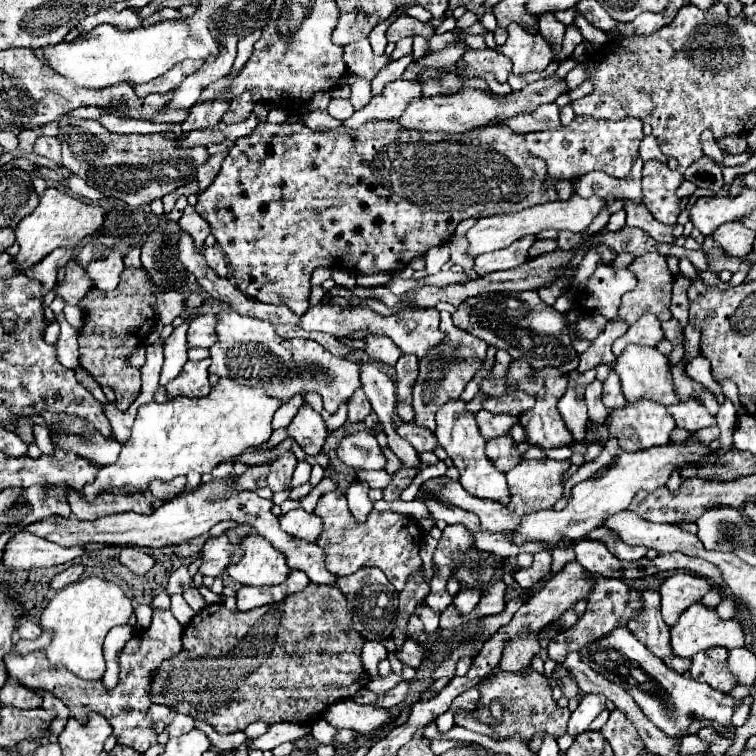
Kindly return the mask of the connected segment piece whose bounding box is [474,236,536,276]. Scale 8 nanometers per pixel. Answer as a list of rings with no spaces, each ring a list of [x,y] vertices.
[[[522,236],[520,240],[516,240],[514,244],[510,244],[504,250],[496,250],[496,252],[478,256],[474,260],[474,270],[478,272],[478,276],[486,276],[490,272],[518,268],[520,264],[526,262],[528,248],[534,244],[534,240],[536,240],[536,236]]]

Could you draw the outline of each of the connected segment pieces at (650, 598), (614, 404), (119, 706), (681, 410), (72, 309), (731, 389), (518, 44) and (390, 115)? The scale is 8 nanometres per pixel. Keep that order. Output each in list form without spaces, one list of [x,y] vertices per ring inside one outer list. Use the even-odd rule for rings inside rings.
[[[642,592],[642,610],[636,618],[628,620],[630,632],[646,644],[646,648],[655,656],[661,658],[678,674],[690,670],[691,660],[676,657],[670,648],[670,627],[663,621],[658,592]]]
[[[614,372],[608,374],[608,378],[604,380],[604,392],[602,392],[602,402],[608,410],[616,410],[620,406],[626,406],[628,400],[624,398],[622,390],[620,390],[620,380]]]
[[[154,610],[152,614],[152,624],[148,630],[136,632],[130,640],[128,646],[120,654],[120,682],[114,690],[106,690],[100,680],[84,680],[66,668],[52,666],[42,650],[30,652],[26,656],[20,656],[18,652],[10,652],[4,658],[8,678],[20,682],[22,686],[34,688],[34,690],[48,690],[56,698],[60,698],[72,712],[72,716],[80,722],[86,720],[86,710],[102,714],[110,726],[114,728],[114,736],[120,746],[132,746],[138,752],[146,752],[148,746],[156,744],[156,734],[152,734],[152,724],[150,720],[144,718],[146,708],[152,704],[148,700],[148,684],[152,678],[152,672],[160,666],[164,658],[170,658],[172,654],[178,654],[182,650],[182,630],[184,626],[172,616],[170,610]]]
[[[690,398],[686,402],[678,402],[678,404],[670,404],[668,412],[674,416],[676,426],[686,428],[688,432],[696,432],[700,428],[716,424],[716,418],[696,398]]]
[[[66,306],[66,308],[64,308],[64,316],[66,316],[66,320],[68,320],[76,330],[80,328],[80,324],[83,324],[84,314],[78,306]]]
[[[722,380],[722,382],[718,382],[720,386],[722,386],[722,392],[724,392],[724,396],[728,398],[728,400],[732,400],[732,404],[734,404],[734,408],[740,412],[740,410],[744,410],[744,406],[740,404],[740,400],[738,400],[738,388],[736,386],[732,386],[730,384],[730,380]]]
[[[518,24],[508,26],[508,40],[498,52],[512,60],[515,75],[542,72],[552,62],[552,48],[548,48],[548,42],[540,34],[528,34]]]
[[[392,80],[384,86],[382,94],[372,96],[370,104],[366,104],[360,112],[354,112],[348,120],[343,121],[348,128],[360,128],[370,120],[396,120],[400,112],[404,112],[404,104],[412,98],[420,96],[420,84],[414,80]]]

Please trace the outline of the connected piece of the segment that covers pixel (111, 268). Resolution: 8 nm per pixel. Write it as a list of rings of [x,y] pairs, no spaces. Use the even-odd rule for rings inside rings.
[[[112,250],[108,258],[90,262],[86,274],[94,280],[96,288],[114,290],[118,286],[122,270],[124,270],[124,254],[120,250]]]

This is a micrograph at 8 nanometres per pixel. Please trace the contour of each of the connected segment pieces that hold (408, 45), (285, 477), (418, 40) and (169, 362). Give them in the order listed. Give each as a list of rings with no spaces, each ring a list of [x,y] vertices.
[[[400,38],[396,42],[396,50],[392,52],[392,56],[394,56],[394,60],[398,60],[398,58],[410,54],[410,52],[412,52],[412,38]]]
[[[287,451],[270,464],[270,474],[268,474],[268,488],[272,492],[286,490],[290,486],[292,474],[298,460],[292,451]]]
[[[422,36],[413,37],[413,55],[415,60],[421,59],[428,54],[428,42],[427,39]]]
[[[188,322],[176,326],[172,336],[168,338],[168,344],[164,348],[164,366],[162,366],[162,372],[160,372],[160,384],[162,386],[166,386],[170,380],[174,380],[188,360],[186,330],[188,330]]]

